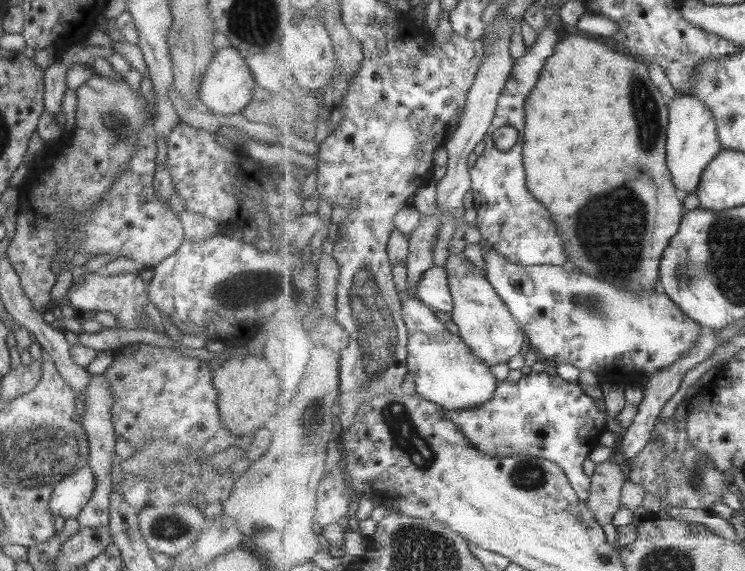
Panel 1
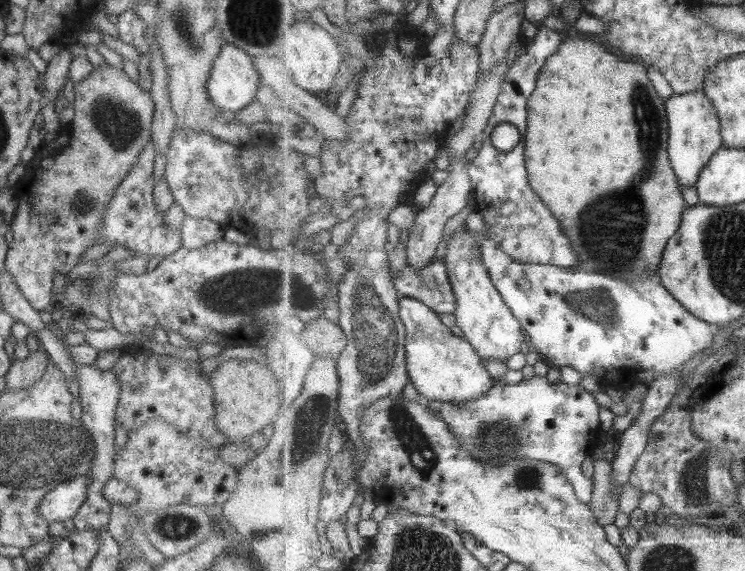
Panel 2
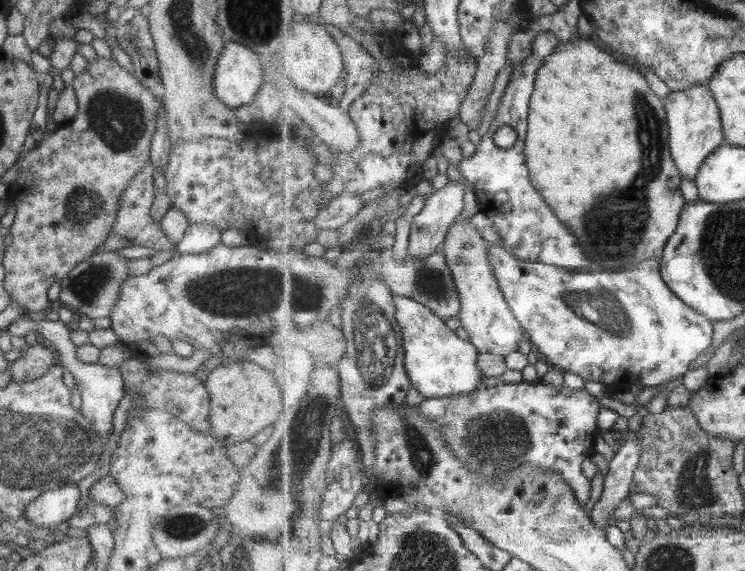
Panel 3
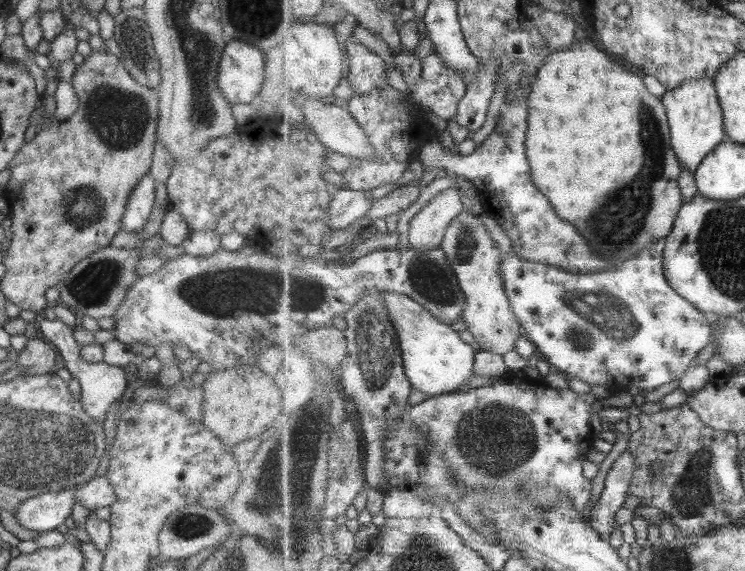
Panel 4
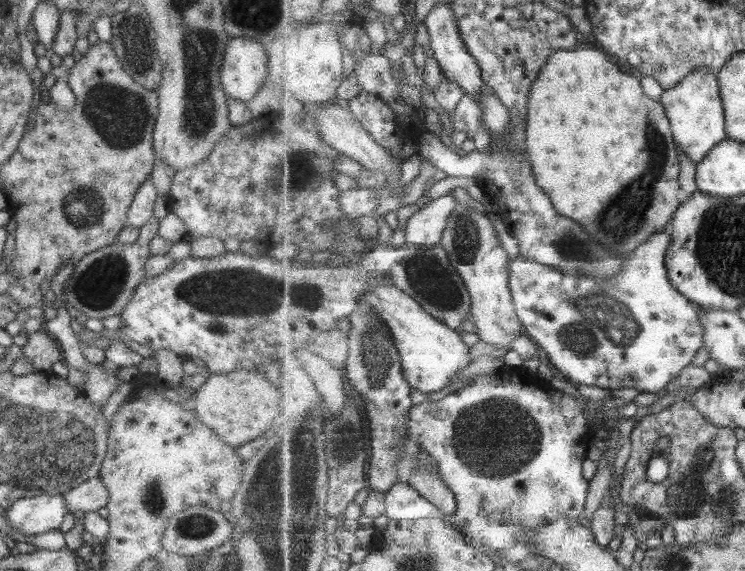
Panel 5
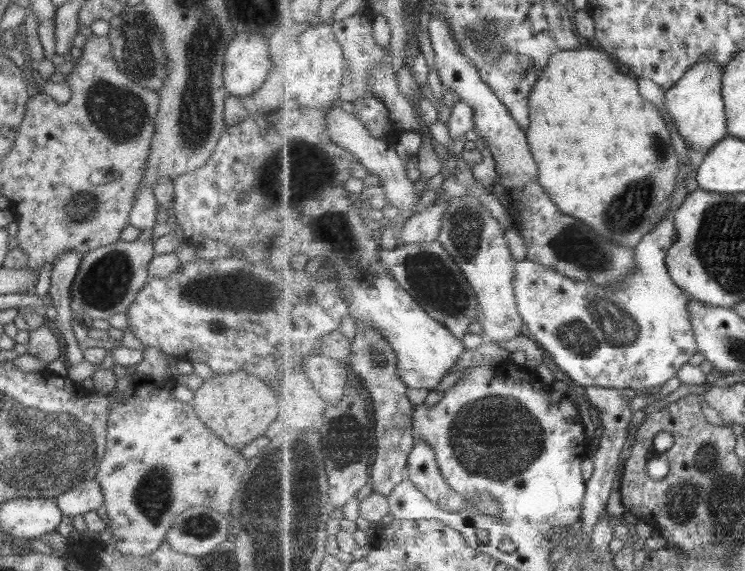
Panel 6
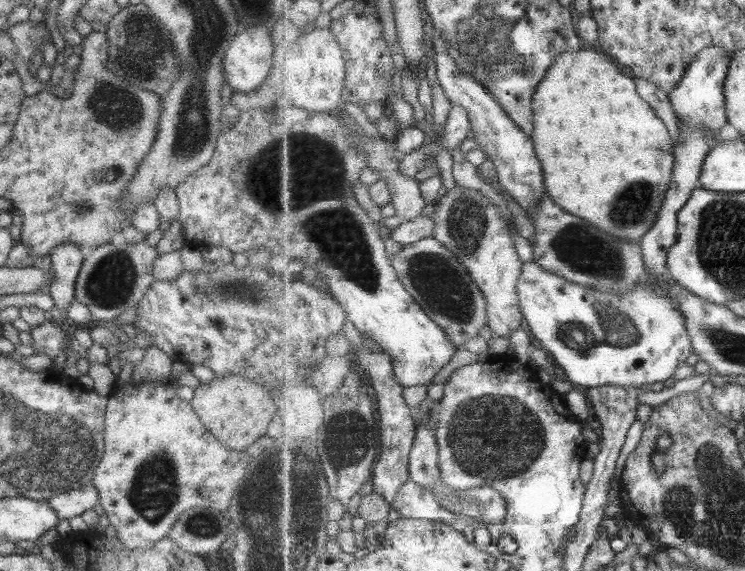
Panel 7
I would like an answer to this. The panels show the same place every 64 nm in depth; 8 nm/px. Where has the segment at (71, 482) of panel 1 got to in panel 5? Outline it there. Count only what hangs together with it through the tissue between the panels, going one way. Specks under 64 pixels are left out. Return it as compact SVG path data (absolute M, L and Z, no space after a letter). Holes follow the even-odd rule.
M41 494L34 497L18 498L4 509L4 519L6 523L21 534L33 536L48 530L58 530L63 515L67 513L64 507L63 494Z

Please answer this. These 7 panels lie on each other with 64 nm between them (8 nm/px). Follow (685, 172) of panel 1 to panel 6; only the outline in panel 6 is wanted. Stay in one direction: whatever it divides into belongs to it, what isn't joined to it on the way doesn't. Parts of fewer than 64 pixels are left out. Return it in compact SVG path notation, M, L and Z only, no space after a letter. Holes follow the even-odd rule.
M701 59L673 88L665 91L665 107L673 120L675 130L691 150L697 149L701 154L712 149L728 132L724 98L725 67L715 59Z

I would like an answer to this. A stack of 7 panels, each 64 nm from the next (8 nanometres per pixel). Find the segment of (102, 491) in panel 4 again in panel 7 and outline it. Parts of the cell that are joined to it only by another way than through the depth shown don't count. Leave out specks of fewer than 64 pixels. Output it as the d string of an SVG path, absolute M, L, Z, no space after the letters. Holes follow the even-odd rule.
M91 481L79 488L45 498L57 520L70 519L84 510L97 509L98 494Z

